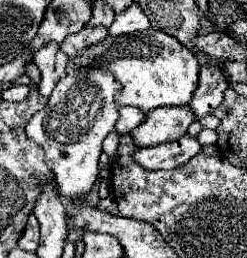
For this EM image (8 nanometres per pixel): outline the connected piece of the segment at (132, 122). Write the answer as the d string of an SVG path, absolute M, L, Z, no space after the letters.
M122 107L120 109L120 121L116 123L114 129L120 135L126 135L132 129L136 129L144 119L146 119L146 113L142 109L138 109L138 107Z

